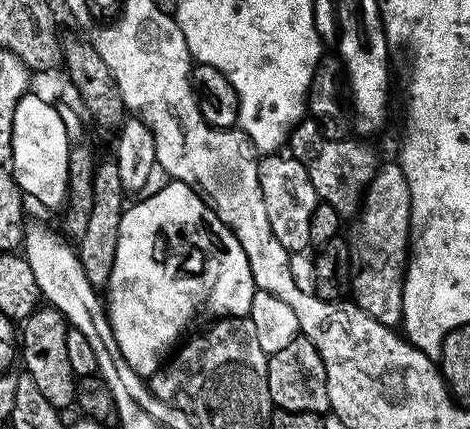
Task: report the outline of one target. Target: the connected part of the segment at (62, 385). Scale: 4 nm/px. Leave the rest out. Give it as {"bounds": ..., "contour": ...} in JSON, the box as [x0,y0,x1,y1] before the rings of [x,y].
{"bounds":[19,305,77,408],"contour":[[[42,305],[20,324],[19,327],[19,359],[25,367],[24,374],[35,381],[35,386],[43,393],[53,407],[72,408],[77,397],[77,379],[71,369],[70,358],[67,357],[67,335],[70,326],[55,308]]]}

